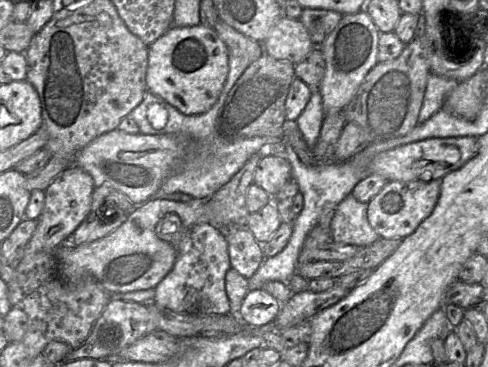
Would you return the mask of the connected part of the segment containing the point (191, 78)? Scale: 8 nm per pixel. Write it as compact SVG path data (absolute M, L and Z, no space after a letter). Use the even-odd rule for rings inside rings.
M172 26L149 45L147 91L185 115L203 114L217 102L229 73L229 49L214 28Z

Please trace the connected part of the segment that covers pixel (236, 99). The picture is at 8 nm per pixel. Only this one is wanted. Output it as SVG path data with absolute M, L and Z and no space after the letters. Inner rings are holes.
M264 53L252 62L228 94L218 118L223 140L234 142L252 137L282 137L286 119L286 99L296 78L295 64Z

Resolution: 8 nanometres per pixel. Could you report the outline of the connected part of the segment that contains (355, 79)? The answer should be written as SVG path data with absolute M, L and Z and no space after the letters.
M365 9L343 15L336 28L317 46L326 62L326 70L319 91L326 114L344 111L369 71L378 63L378 41L381 32Z

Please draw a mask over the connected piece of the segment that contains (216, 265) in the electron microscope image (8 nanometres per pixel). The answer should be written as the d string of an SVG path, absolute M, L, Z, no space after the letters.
M207 223L161 235L176 250L176 260L170 272L155 286L153 302L178 313L232 313L225 290L225 277L230 269L228 242L222 230Z

